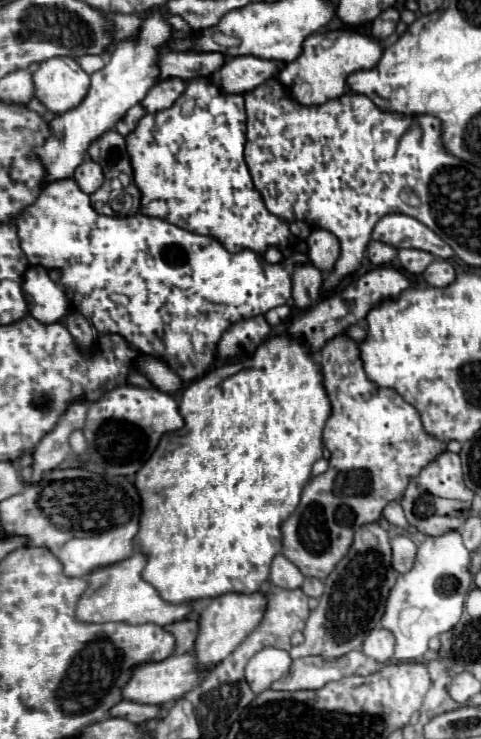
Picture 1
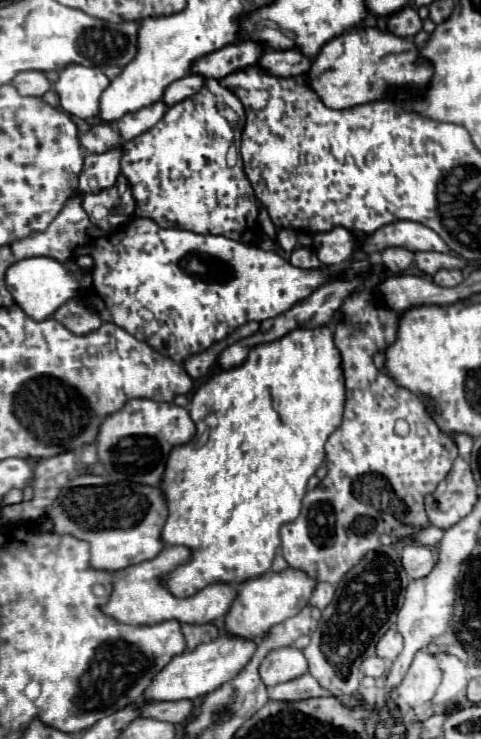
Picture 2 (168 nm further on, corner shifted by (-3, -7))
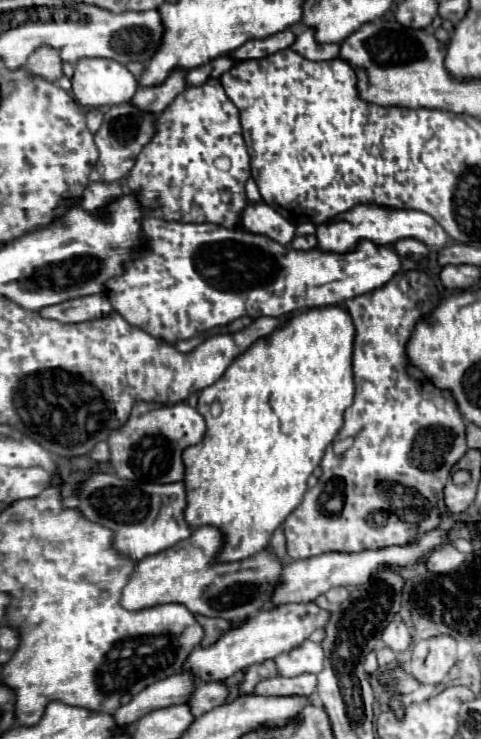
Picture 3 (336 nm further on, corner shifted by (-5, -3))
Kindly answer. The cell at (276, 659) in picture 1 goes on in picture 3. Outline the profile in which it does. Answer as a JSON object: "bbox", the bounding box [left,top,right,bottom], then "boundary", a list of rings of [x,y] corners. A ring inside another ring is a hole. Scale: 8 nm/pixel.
{"bbox":[275,642,323,676],"boundary":[[[303,642],[303,646],[297,646],[295,650],[289,650],[287,654],[279,654],[275,658],[279,676],[299,676],[305,672],[319,674],[323,670],[323,650],[319,644]]]}

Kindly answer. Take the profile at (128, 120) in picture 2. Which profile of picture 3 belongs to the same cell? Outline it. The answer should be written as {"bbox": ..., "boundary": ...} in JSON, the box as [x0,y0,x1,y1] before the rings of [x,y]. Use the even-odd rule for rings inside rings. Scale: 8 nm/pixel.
{"bbox":[131,70,185,114],"boundary":[[[177,70],[169,74],[169,78],[155,88],[139,88],[135,96],[131,98],[133,106],[139,106],[139,110],[149,112],[149,114],[161,114],[177,94],[185,90],[185,72]]]}

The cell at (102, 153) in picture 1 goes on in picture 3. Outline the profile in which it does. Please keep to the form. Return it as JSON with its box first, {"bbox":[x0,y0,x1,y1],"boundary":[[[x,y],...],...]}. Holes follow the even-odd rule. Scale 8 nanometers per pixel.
{"bbox":[87,110,103,134],"boundary":[[[89,110],[87,112],[87,128],[91,130],[91,134],[95,134],[101,124],[103,124],[103,112],[101,110]]]}

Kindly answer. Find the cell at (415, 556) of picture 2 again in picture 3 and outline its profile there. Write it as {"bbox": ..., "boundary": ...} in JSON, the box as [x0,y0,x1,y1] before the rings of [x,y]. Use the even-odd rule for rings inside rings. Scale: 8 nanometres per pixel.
{"bbox":[425,544,465,574],"boundary":[[[443,544],[439,546],[439,550],[433,550],[427,560],[425,566],[431,572],[439,572],[439,574],[447,574],[451,570],[455,570],[459,564],[465,562],[465,556],[461,552],[457,552],[451,544]]]}

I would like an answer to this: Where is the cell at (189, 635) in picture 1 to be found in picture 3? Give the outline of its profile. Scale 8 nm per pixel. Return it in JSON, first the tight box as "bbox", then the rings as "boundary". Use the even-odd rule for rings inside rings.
{"bbox":[197,616,231,646],"boundary":[[[197,616],[197,622],[203,626],[203,640],[201,646],[211,646],[223,632],[227,632],[231,628],[231,622],[223,620],[223,618],[205,618],[205,616]]]}

